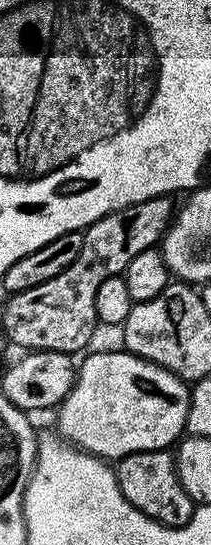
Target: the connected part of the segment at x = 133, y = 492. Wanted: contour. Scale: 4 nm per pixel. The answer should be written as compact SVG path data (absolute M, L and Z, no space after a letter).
M168 450L128 454L115 463L114 471L122 496L147 518L152 518L163 526L184 526L192 519L193 500L183 490L176 470L176 459Z

